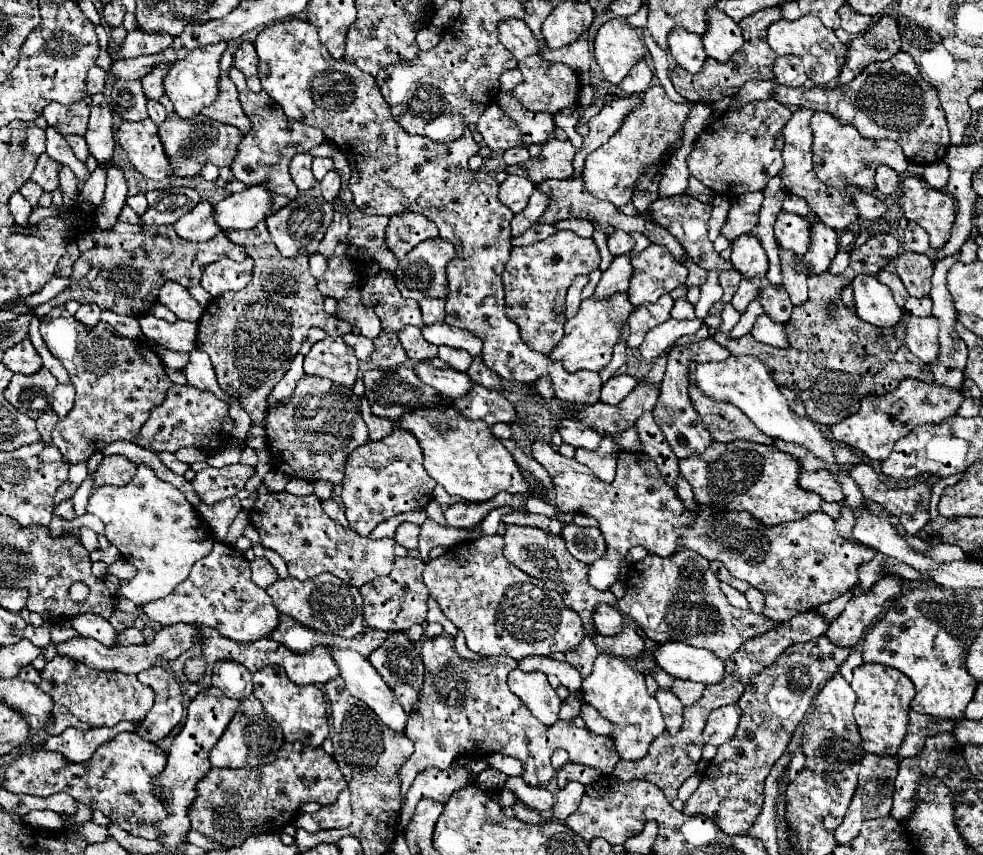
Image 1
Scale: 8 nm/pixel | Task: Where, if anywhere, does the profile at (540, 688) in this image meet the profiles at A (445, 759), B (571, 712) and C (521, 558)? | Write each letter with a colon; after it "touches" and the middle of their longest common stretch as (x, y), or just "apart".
A: touches (524, 702)
B: touches (559, 710)
C: apart

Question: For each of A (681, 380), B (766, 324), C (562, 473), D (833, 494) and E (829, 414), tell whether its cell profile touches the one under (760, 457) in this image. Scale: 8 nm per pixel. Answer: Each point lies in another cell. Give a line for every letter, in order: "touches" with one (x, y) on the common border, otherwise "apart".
A: touches (698, 453)
B: apart
C: touches (755, 518)
D: touches (806, 490)
E: apart

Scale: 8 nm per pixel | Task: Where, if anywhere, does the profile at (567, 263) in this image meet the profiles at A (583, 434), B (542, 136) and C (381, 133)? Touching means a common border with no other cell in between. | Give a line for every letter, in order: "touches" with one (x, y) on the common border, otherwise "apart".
A: apart
B: apart
C: touches (508, 317)

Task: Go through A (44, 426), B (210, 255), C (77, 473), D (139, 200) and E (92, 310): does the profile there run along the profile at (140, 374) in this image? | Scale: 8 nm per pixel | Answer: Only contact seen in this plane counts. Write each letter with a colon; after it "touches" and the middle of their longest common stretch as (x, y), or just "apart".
A: touches (52, 431)
B: touches (51, 308)
C: touches (78, 462)
D: apart
E: touches (84, 324)

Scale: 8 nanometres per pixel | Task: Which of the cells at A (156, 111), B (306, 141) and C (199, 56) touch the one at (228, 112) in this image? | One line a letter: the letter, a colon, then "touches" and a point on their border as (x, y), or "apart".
A: apart
B: touches (240, 104)
C: touches (216, 97)

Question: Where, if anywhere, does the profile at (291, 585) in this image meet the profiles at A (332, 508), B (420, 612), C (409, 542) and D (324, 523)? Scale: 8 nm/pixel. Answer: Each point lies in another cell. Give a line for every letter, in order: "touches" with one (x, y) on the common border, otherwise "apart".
A: apart
B: touches (361, 607)
C: apart
D: touches (326, 572)

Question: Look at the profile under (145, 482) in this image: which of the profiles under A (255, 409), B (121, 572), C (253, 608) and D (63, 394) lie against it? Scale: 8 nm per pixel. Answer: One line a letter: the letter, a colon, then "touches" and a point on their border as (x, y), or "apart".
A: apart
B: touches (134, 566)
C: touches (183, 580)
D: apart

